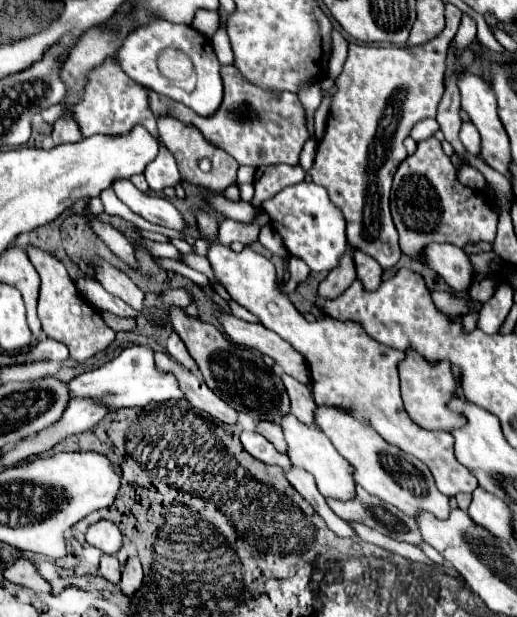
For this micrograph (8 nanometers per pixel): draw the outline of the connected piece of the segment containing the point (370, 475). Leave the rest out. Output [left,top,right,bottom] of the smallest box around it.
[314,405,450,517]

